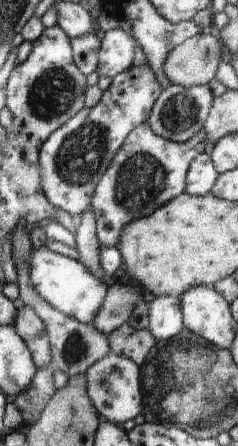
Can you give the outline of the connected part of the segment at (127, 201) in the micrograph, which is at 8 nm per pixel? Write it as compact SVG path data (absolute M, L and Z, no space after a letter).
M148 122L129 132L121 150L100 178L92 198L97 241L102 248L117 247L126 226L133 220L152 215L169 200L185 193L187 172L192 160L206 148L206 131L202 128L189 141L178 142L158 136Z

